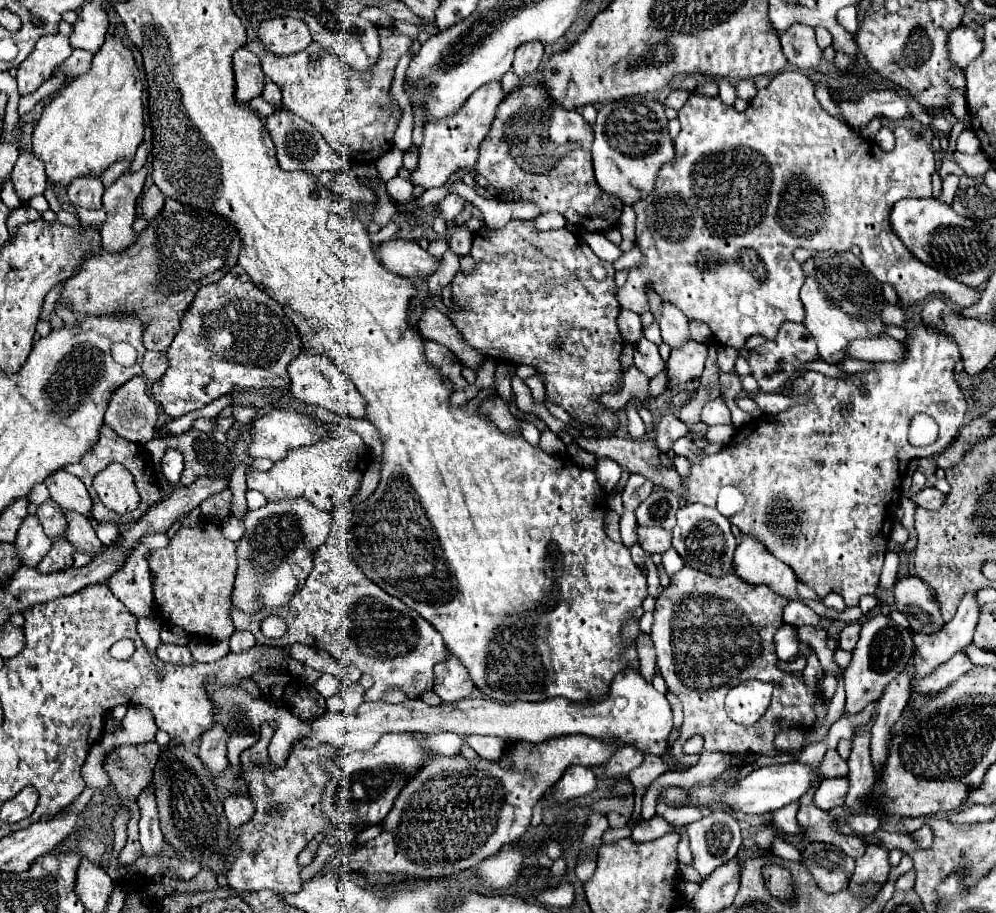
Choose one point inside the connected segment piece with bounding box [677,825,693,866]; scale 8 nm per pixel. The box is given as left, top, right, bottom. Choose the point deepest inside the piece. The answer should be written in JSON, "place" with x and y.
{"place":[684,854]}

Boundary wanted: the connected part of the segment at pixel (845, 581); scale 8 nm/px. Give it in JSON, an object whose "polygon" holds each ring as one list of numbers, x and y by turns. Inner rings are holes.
{"polygon":[[908,327,908,339,906,339,906,349,908,349,908,357,904,359,904,363,878,363,870,373,856,373,854,379,848,379,848,381,842,381,842,379,830,379,822,373,816,373,816,371,806,371,804,375,800,375,794,383,792,383,792,391,790,395,804,395,804,393,810,393,812,395,812,401,808,403,800,403,800,405,792,405,776,415,762,415,758,419,752,419,748,425,742,425,738,431,736,431,736,447,732,443,724,445,720,453,716,455,708,455,702,459,700,465,692,465,692,473,688,479,682,479,684,483,684,489,688,489,688,497,686,501,688,503,702,503,702,505,710,505,714,507,716,505,716,497,718,497,718,489,722,485,734,485,738,487,744,497,746,497,746,507,736,513,734,517,730,517,730,523,736,525,744,535,752,535,756,537,774,557,778,557,780,561,788,563,788,567,796,573,796,579,806,583,808,587,812,587,818,595,818,599,822,601,826,595,830,593,840,593,844,597,844,603,846,607,856,607,860,597,862,595,874,595,876,589,878,589,878,579,880,579,880,573,882,573,882,565,884,565,884,555,888,551,888,539,890,539,890,531,892,531,892,525,896,521,894,513,898,509,898,499,900,499,900,483,906,475,906,469,908,469,908,463,914,459,914,457,932,457,940,451,944,451,954,439,956,439,956,431,962,427,962,421,964,421,964,413,966,413,966,399,960,391,960,387,956,385,954,381,954,365,956,361,960,361,960,353,958,353,958,345,946,337,944,333,938,333,934,329,928,329,928,327],[916,413,926,413,930,417,934,417,940,425,940,435,938,439,928,445,928,447,912,447,908,443,908,425,910,425,910,419,916,415],[766,423,774,423,778,427,774,429,766,429],[814,459,820,459,822,465,818,465]]}

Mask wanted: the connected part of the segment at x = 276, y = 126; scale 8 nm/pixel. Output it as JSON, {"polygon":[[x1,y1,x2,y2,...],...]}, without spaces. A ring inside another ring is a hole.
{"polygon":[[280,109,280,111,274,111,270,117,266,117,266,127,268,127,268,133,272,135,272,141,274,141,276,153,278,153,276,157,284,171,298,169,298,171,308,171,312,175,320,175,324,171,346,169,346,161,340,155,336,155,324,141,324,137,302,117,290,113,286,109]]}

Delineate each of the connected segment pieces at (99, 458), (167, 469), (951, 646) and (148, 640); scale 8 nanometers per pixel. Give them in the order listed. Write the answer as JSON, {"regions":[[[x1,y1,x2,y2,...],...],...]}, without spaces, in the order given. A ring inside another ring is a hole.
{"regions":[[[104,425,104,427,100,429,100,439,96,441,96,445,92,445,92,449,90,449,88,453,84,453,82,461,76,463,76,465,68,465,66,471,72,473,72,475,76,475,76,477,86,485,86,489,92,491,92,493,90,493,90,497,92,497,92,501,94,501,92,513,94,513,94,519,98,519,98,521,114,521,114,523,118,523,118,525,136,523,136,521,138,521,138,519,140,519,140,517,142,517,152,505,156,505,156,503,160,501,160,487,158,487,158,483,156,483,156,473,154,473,154,469,152,469,152,461,150,461,148,451,142,449,140,445,132,443,132,441,124,441,124,437,118,437,118,433,112,433,112,429,108,429,108,425],[114,461,126,465,126,469,134,475,134,481,136,481,138,493,140,493,140,497,142,497,140,507,138,507,136,511,132,511,130,517,118,517,118,513,112,513,110,509,106,509,106,507,102,505,102,501,96,497,96,491,94,491,94,487,92,487,92,479,94,479,94,475,100,473,102,469,106,469,106,467,108,467,110,463,114,463]],[[168,449,166,455,162,457,162,473,164,473,164,477,168,479,168,483,176,485,176,483,180,481,182,469,184,469,182,453,176,451,176,449]],[[968,593,968,595,962,599,956,617,954,617,948,625,944,625,944,629,940,629,938,633,926,635,926,633,916,633,916,631,910,629,912,641,914,641,914,657,912,657,914,669,912,669,912,689,910,689,910,693,916,691,916,681,928,677,928,673,932,673,932,669,940,667,940,665,942,665,944,661,948,661,954,653,962,651,966,645,972,643,972,635,974,635,978,617,980,617,980,607,978,607,978,603,976,603,976,595]],[[142,617,138,619,138,635,142,637,145,647,151,655,156,654,156,648,160,643,160,631,162,625,154,617]]]}

